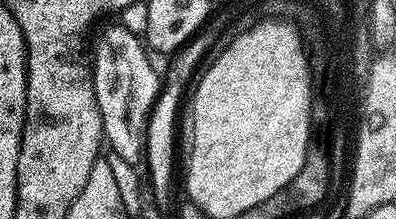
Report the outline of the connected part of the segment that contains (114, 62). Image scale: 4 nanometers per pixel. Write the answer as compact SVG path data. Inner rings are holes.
M124 28L109 30L97 46L97 55L91 58L93 87L105 129L104 141L126 162L133 166L142 161L147 150L149 116L163 85L159 70L149 63L151 57L146 43L138 35Z

